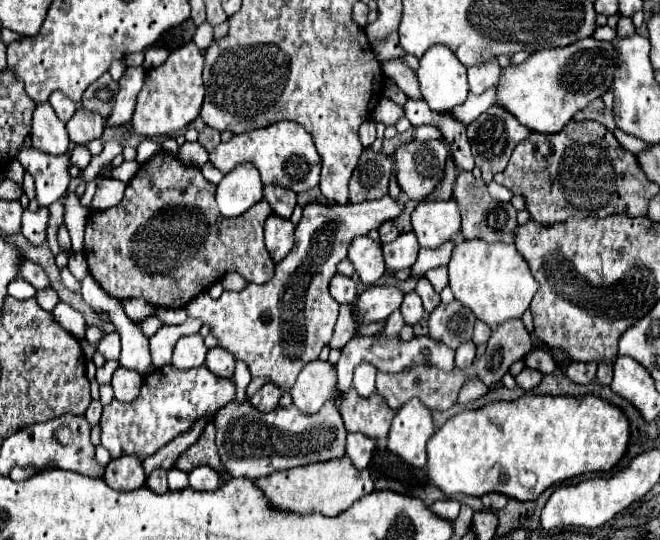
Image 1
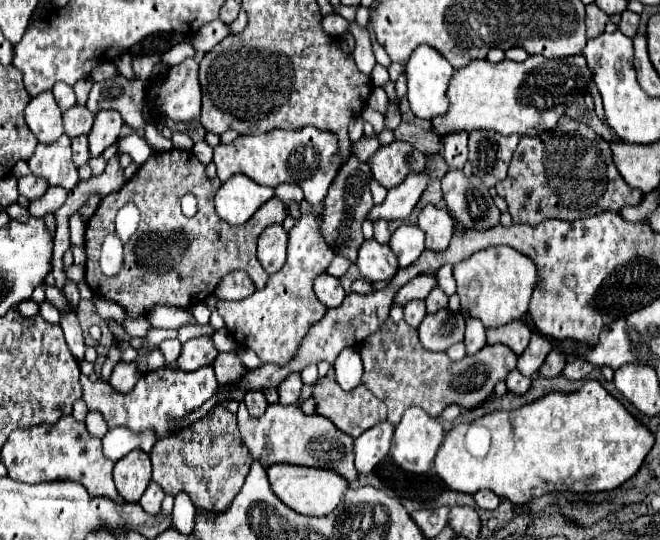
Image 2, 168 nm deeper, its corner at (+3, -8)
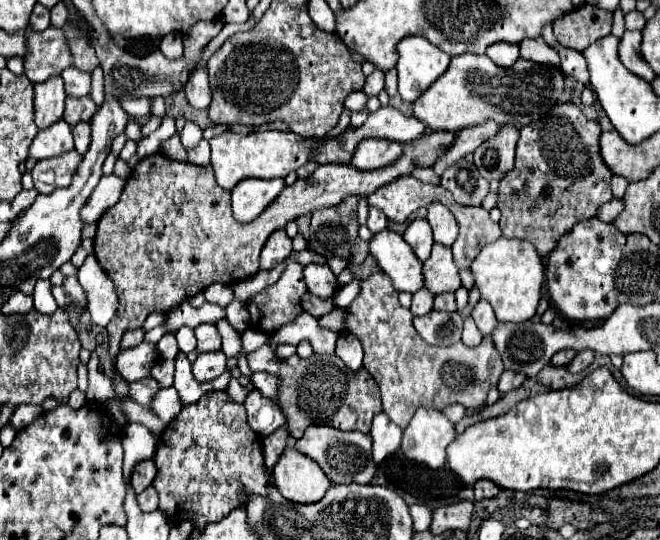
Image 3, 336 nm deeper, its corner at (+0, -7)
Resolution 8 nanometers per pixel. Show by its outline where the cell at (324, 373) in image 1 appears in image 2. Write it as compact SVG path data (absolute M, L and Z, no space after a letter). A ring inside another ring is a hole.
M292 373L288 375L288 379L284 379L284 383L280 383L278 387L278 395L280 395L280 403L282 405L292 405L292 403L300 403L300 393L302 393L302 377L300 373Z

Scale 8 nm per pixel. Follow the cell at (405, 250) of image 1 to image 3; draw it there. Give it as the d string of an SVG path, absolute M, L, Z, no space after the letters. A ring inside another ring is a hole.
M423 218L413 220L409 224L409 228L405 230L403 238L415 250L415 254L417 254L417 258L421 262L425 262L429 258L431 246L433 246L433 230L431 230L431 226L429 226L427 220L423 220Z

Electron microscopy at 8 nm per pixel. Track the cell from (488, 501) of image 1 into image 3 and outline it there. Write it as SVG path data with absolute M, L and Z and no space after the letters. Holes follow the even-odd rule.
M481 480L481 482L473 484L473 490L475 490L475 500L485 500L485 498L497 496L499 486L495 482L491 482L491 480Z

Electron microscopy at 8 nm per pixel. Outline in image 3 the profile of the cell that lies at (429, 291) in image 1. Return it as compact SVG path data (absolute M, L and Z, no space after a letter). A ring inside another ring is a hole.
M437 294L437 296L435 296L435 310L457 312L457 304L455 304L455 294Z

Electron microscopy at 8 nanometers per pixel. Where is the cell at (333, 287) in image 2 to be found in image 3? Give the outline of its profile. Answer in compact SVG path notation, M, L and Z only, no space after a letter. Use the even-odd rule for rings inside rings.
M307 264L303 268L303 280L307 284L307 290L323 300L331 298L331 294L335 292L337 284L335 284L335 274L331 272L331 268L327 264Z

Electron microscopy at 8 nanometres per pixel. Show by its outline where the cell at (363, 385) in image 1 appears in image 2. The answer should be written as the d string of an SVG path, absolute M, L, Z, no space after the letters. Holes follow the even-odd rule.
M356 347L344 349L336 359L336 381L344 391L352 391L362 383L364 367Z

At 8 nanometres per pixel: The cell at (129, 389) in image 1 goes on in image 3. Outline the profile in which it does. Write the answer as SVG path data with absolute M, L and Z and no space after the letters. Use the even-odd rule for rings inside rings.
M141 342L139 346L121 350L117 356L117 372L127 382L137 382L149 376L151 368L161 360L161 356L155 350L155 344Z

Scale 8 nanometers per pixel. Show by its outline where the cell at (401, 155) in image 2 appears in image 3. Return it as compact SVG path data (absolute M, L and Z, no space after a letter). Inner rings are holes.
M365 138L351 156L351 166L357 170L375 170L395 162L401 156L401 144L385 138Z

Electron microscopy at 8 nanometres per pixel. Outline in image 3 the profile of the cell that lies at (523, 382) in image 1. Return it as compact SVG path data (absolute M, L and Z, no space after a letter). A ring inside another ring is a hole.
M505 370L505 372L501 374L501 378L499 378L497 390L499 390L501 394L505 394L505 392L511 392L511 390L519 388L519 386L523 384L523 380L525 380L525 374L519 374L519 372Z

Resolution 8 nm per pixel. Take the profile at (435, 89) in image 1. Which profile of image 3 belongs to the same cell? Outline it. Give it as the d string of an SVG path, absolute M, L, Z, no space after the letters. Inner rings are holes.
M407 36L397 48L397 84L405 102L415 102L449 66L451 56L423 36Z

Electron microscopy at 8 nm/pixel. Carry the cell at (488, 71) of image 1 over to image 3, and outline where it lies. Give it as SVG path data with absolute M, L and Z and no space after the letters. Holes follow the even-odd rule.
M495 42L487 48L485 52L497 66L509 68L519 60L519 44L509 44L509 42Z

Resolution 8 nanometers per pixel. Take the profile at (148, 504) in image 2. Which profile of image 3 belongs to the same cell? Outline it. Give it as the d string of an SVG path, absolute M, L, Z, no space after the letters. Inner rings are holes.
M149 486L147 490L143 490L137 496L137 502L139 502L141 512L155 512L157 510L157 492L155 492L155 488Z

